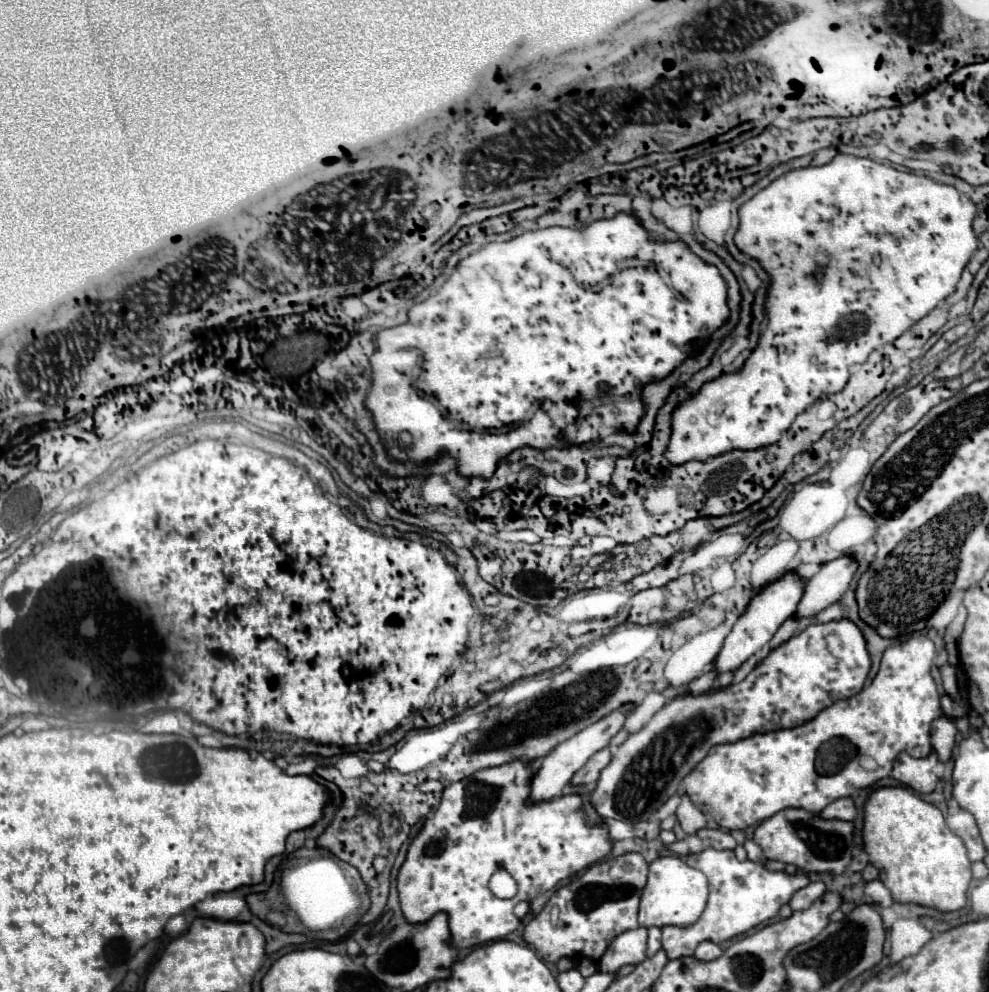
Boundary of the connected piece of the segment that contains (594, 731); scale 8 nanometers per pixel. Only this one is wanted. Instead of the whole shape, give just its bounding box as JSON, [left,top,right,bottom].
[530,703,636,801]

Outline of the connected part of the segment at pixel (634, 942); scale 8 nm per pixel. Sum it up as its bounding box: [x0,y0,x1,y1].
[598,927,646,971]

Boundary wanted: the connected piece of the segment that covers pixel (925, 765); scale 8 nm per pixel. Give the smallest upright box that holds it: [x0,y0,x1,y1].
[892,749,938,793]

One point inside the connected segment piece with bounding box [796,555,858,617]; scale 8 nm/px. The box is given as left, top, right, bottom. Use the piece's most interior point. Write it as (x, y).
(830, 583)

